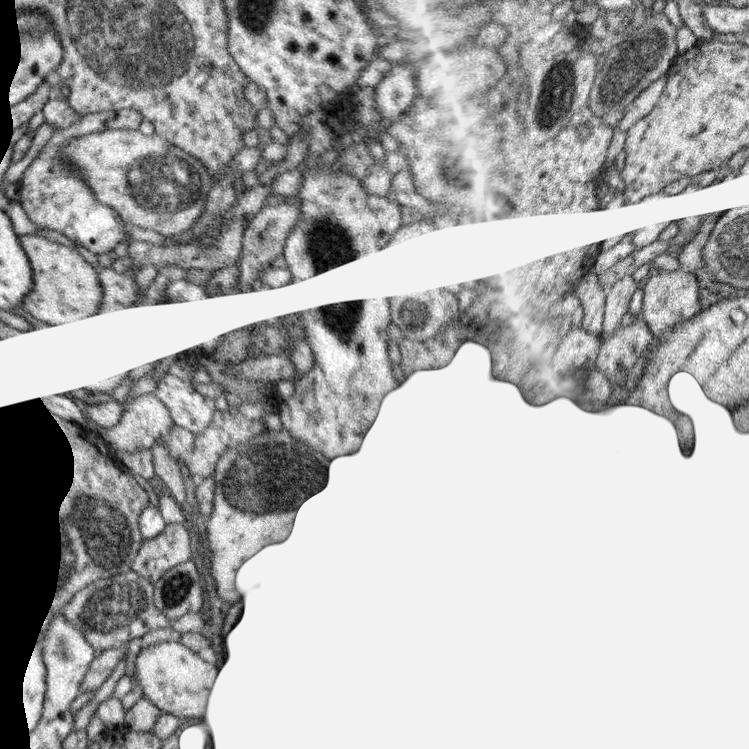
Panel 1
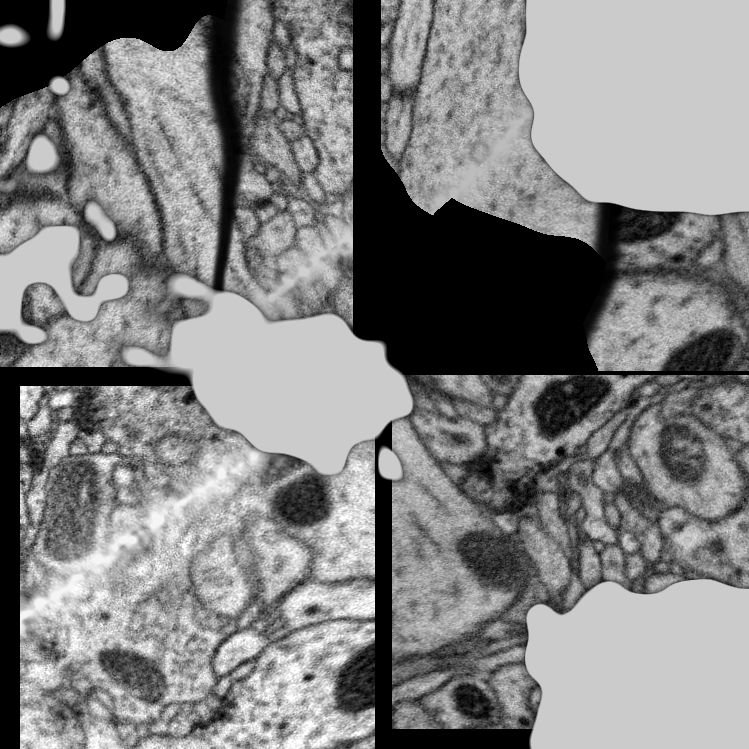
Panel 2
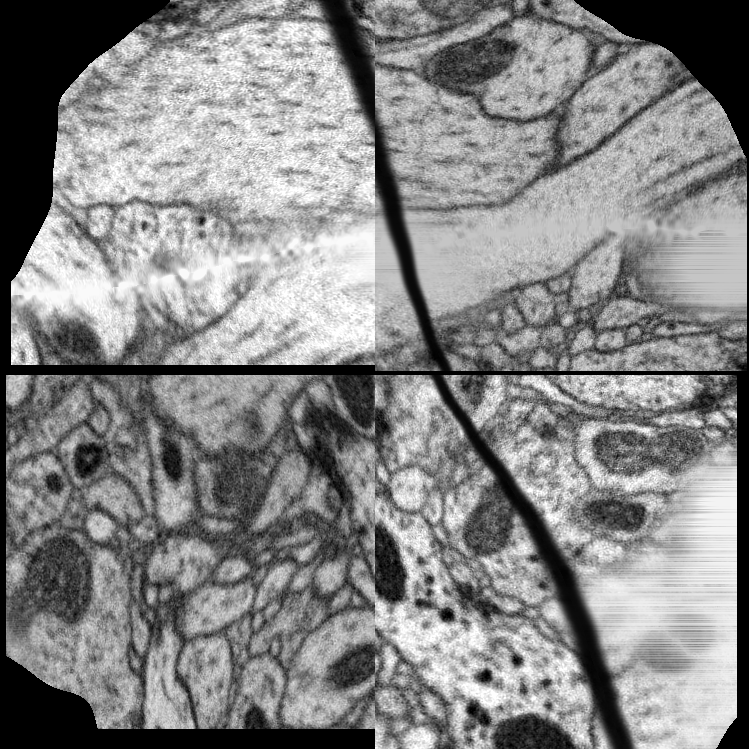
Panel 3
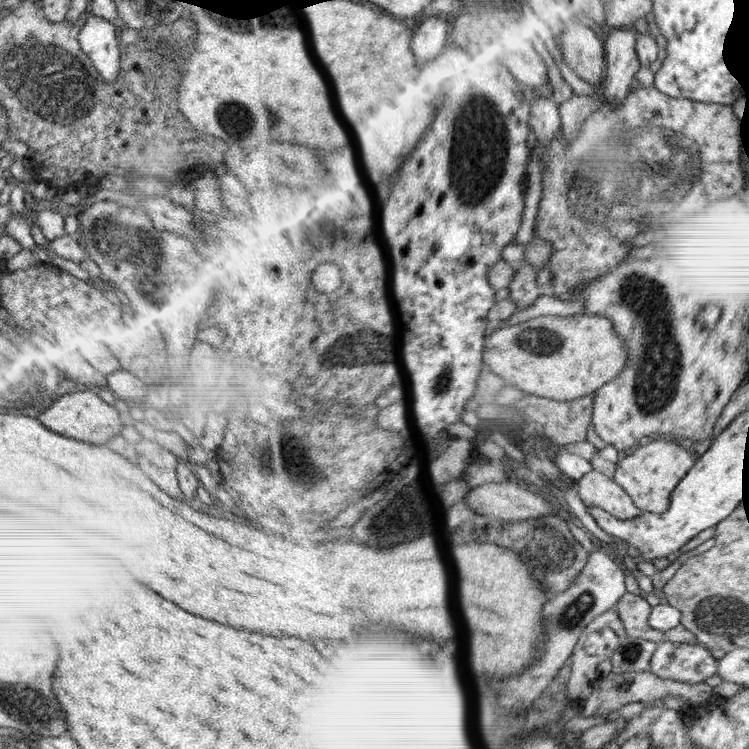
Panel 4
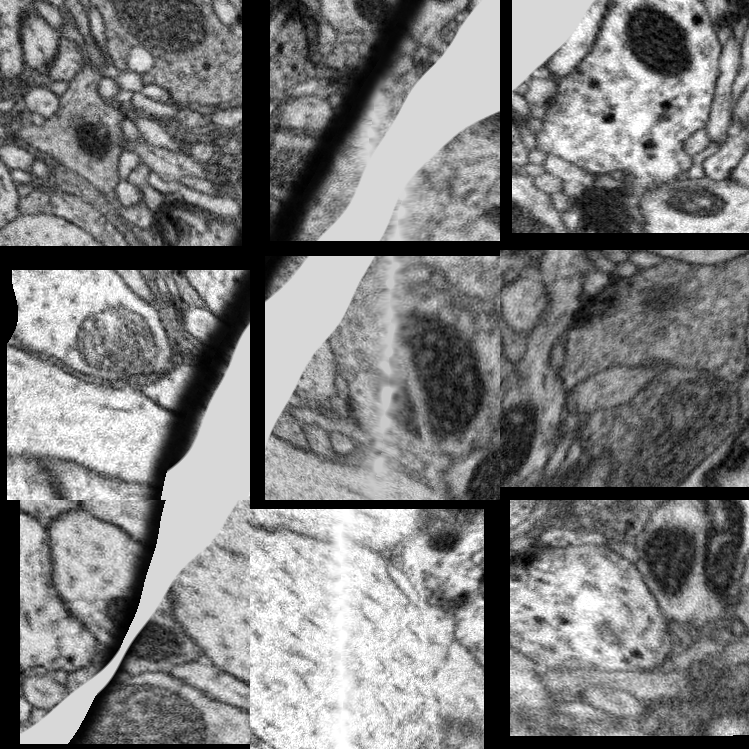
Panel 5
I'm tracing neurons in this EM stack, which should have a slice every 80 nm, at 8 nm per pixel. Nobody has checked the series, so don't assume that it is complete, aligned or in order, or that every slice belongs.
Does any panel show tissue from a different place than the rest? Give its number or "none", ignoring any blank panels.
none

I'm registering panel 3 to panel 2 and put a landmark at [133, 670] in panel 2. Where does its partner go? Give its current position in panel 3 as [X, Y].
[497, 512]

